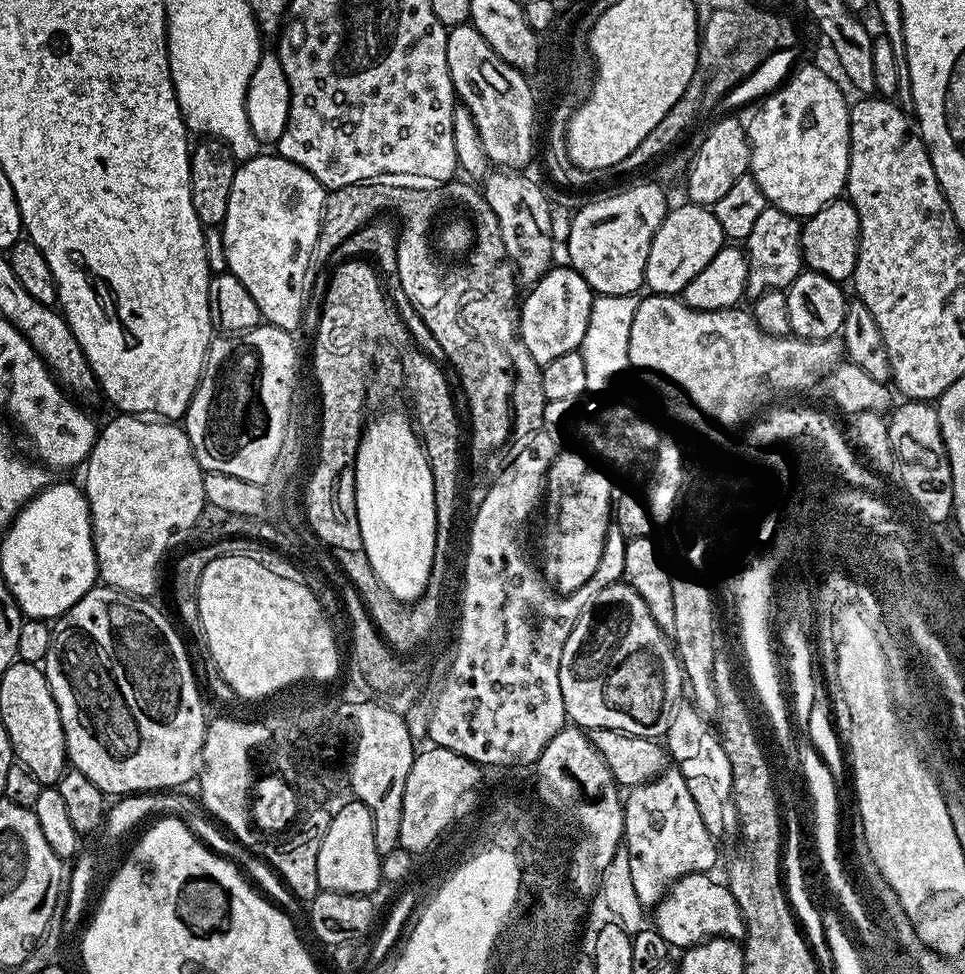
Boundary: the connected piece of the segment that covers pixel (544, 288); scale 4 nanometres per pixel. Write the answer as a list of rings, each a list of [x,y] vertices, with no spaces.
[[[571,266],[550,268],[520,304],[520,337],[536,362],[549,364],[562,354],[577,351],[589,325],[594,293],[584,278]]]

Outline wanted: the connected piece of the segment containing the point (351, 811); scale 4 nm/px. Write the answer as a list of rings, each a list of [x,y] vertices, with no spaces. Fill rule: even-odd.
[[[352,798],[339,805],[340,809],[332,812],[332,821],[326,830],[326,838],[322,838],[322,850],[318,850],[318,882],[325,892],[345,892],[366,896],[375,893],[376,887],[381,887],[380,855],[374,846],[374,818],[370,810],[361,800]]]

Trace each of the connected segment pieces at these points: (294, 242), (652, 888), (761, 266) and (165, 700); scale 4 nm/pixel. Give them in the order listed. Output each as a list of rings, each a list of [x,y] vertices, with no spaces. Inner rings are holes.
[[[257,154],[251,160],[243,161],[237,167],[236,173],[234,174],[234,186],[230,186],[230,202],[226,206],[226,218],[222,225],[226,262],[228,263],[228,271],[238,278],[238,282],[242,282],[242,286],[246,286],[246,290],[250,290],[250,298],[254,298],[254,302],[258,302],[258,310],[260,311],[261,317],[267,323],[274,325],[275,328],[281,328],[287,332],[295,333],[297,331],[296,327],[300,324],[300,319],[304,316],[304,283],[308,280],[308,272],[310,273],[312,251],[314,250],[314,242],[318,238],[326,189],[318,182],[318,178],[314,178],[314,174],[310,174],[302,166],[290,162],[286,157],[279,154],[271,154],[272,156],[264,155]]]
[[[675,766],[666,767],[651,783],[633,787],[627,794],[629,796],[623,797],[625,826],[622,844],[629,852],[630,878],[634,878],[634,894],[638,894],[638,902],[655,906],[683,876],[689,876],[692,872],[708,874],[713,871],[717,841],[706,830],[706,822],[702,822],[702,814],[698,814],[698,806],[694,806],[694,798],[690,798],[686,778],[682,778]]]
[[[771,206],[762,210],[762,215],[754,222],[754,230],[750,230],[746,241],[749,297],[761,296],[774,288],[786,290],[794,278],[798,278],[805,267],[804,255],[800,253],[801,227],[801,221],[797,217],[782,210]]]
[[[93,586],[88,593],[70,610],[57,616],[51,625],[52,637],[50,650],[46,650],[46,658],[42,661],[44,677],[50,686],[50,694],[54,694],[54,702],[58,706],[58,714],[62,718],[62,730],[66,738],[68,751],[68,764],[77,768],[98,790],[112,798],[123,798],[133,794],[156,794],[161,790],[176,790],[179,784],[184,784],[188,779],[195,777],[198,772],[200,751],[204,748],[204,700],[200,697],[200,688],[196,685],[196,676],[192,673],[192,664],[188,661],[188,652],[176,633],[177,625],[167,620],[158,609],[152,605],[148,598],[137,598],[118,588],[107,586]]]

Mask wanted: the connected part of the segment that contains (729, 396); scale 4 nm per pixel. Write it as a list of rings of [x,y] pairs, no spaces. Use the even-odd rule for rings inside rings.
[[[648,294],[645,297],[640,300],[638,310],[634,310],[634,322],[630,325],[629,365],[636,370],[665,376],[680,387],[680,391],[696,405],[701,414],[715,418],[717,425],[723,427],[725,424],[732,428],[743,420],[751,421],[763,404],[775,405],[775,400],[780,400],[791,392],[804,392],[807,388],[814,387],[819,380],[820,383],[827,381],[833,368],[842,360],[842,344],[839,339],[805,340],[803,336],[795,334],[775,336],[762,331],[751,311],[744,309],[743,312],[743,307],[740,306],[705,312],[691,308],[679,295]]]

